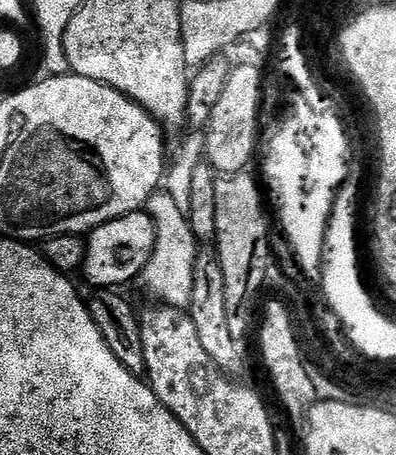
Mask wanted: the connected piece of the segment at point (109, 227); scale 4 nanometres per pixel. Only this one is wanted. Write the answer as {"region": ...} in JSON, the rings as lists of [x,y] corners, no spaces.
{"region":[[[138,209],[126,216],[115,218],[98,228],[94,228],[87,235],[86,241],[88,247],[86,248],[86,260],[84,261],[82,277],[92,285],[92,288],[124,288],[127,282],[132,282],[135,278],[137,281],[148,266],[148,261],[154,252],[154,244],[156,243],[156,225],[147,212]]]}

